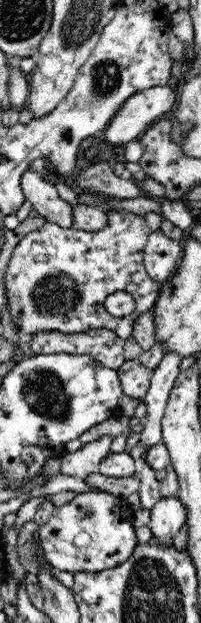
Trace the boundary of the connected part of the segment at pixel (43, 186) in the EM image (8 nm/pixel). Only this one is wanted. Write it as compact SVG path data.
M28 168L22 173L21 188L26 201L30 201L45 221L72 228L70 211L72 205L62 200L56 192L56 186L42 178L36 171Z

